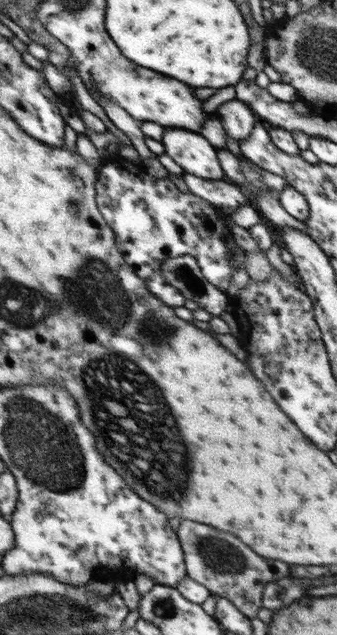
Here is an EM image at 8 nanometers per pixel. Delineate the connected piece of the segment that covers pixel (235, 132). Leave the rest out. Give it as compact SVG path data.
M230 100L222 104L220 116L228 130L228 136L240 144L250 137L254 124L259 120L258 116L242 100Z

